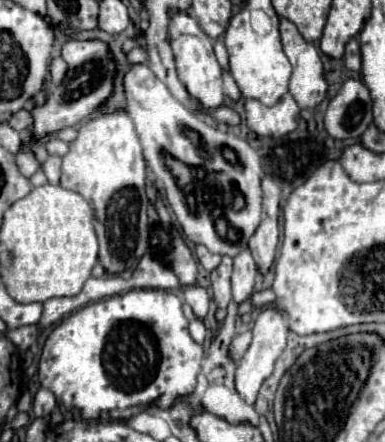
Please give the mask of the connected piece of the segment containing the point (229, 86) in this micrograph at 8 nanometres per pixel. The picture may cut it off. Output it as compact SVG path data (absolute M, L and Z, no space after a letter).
M224 73L222 77L224 77L224 93L226 93L234 103L238 103L238 99L240 99L242 95L240 95L240 89L238 89L236 81L230 77L230 73Z

